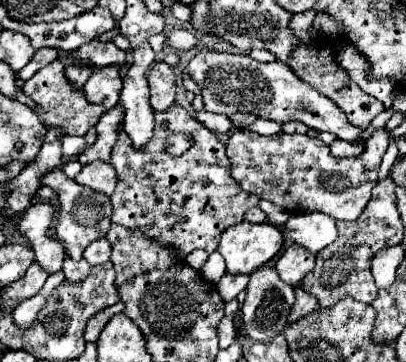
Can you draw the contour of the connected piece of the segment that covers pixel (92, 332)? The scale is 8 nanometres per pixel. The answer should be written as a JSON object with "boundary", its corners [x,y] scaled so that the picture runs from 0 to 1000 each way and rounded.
{"boundary":[[[288,834],[288,840],[278,840],[278,845],[254,851],[249,862],[239,862],[239,873],[229,873],[229,884],[219,884],[219,895],[214,895],[214,906],[209,906],[209,939],[214,939],[214,945],[234,945],[234,939],[244,934],[249,912],[254,912],[254,901],[268,890],[268,878],[283,873],[283,867],[293,867],[293,862],[303,856],[303,845],[308,845],[308,840]]]}

